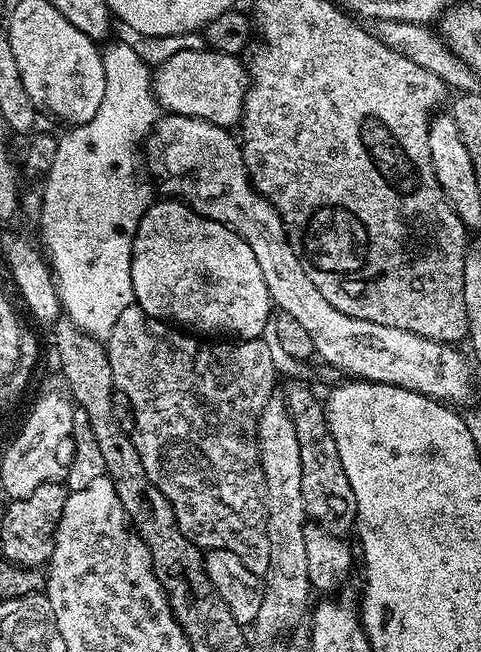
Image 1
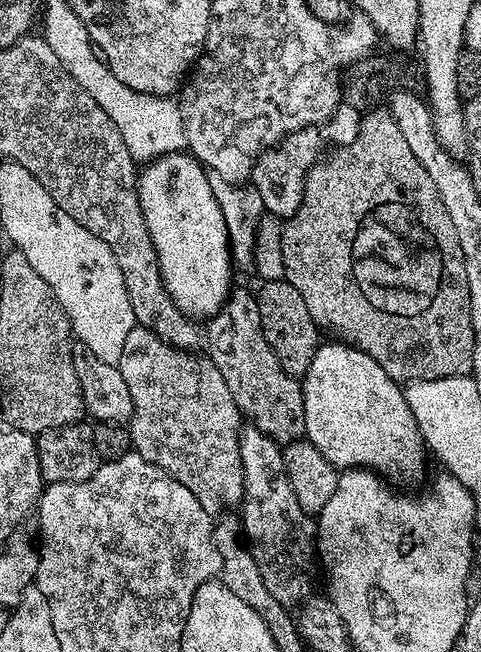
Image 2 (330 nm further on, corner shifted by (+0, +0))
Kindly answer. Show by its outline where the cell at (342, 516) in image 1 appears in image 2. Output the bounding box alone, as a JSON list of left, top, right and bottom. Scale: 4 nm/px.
[206,287,304,446]

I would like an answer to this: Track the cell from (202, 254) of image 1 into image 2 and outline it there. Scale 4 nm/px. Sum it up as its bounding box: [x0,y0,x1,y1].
[136,151,234,321]

